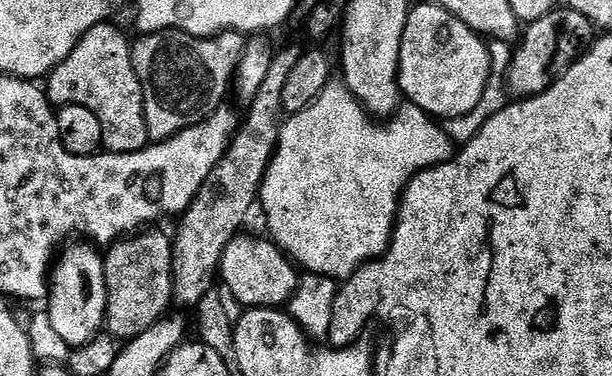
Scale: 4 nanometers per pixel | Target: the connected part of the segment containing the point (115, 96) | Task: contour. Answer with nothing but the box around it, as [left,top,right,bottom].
[44,23,151,153]

